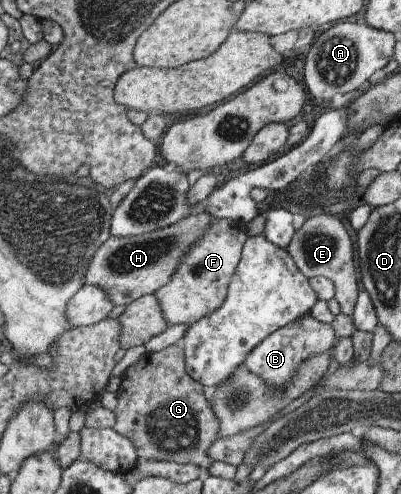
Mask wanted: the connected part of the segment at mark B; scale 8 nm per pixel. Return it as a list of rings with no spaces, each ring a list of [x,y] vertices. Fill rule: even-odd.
[[[309,312],[263,339],[250,351],[244,363],[254,374],[261,376],[265,381],[269,380],[272,388],[282,390],[282,385],[292,378],[296,368],[303,360],[314,354],[328,353],[334,341],[335,335],[332,326],[320,323]]]

